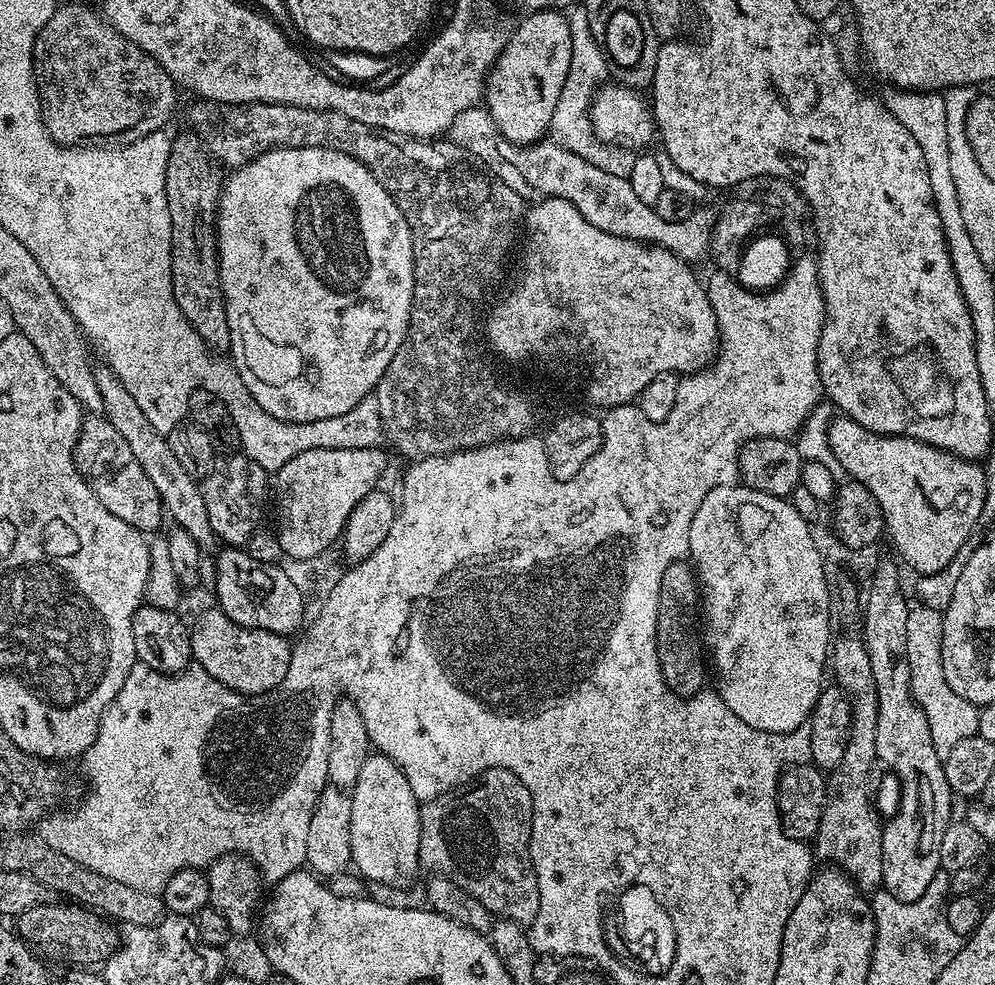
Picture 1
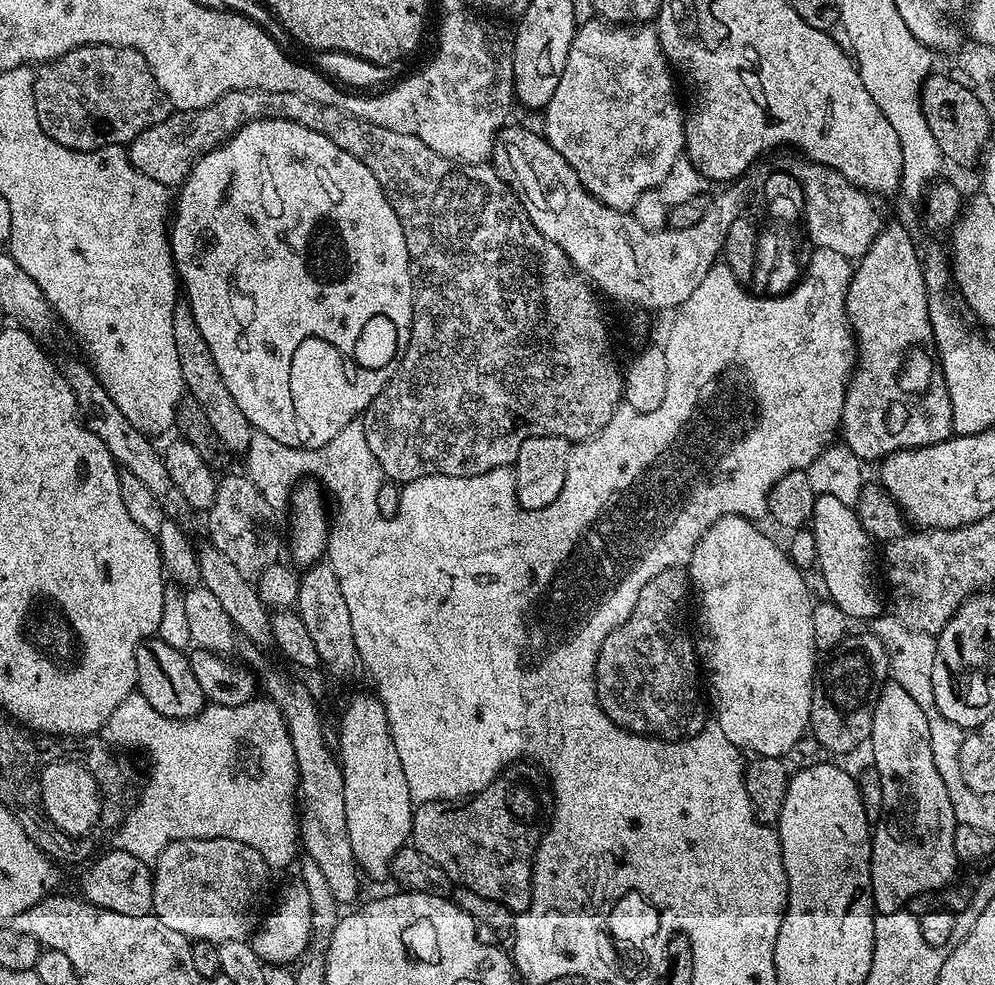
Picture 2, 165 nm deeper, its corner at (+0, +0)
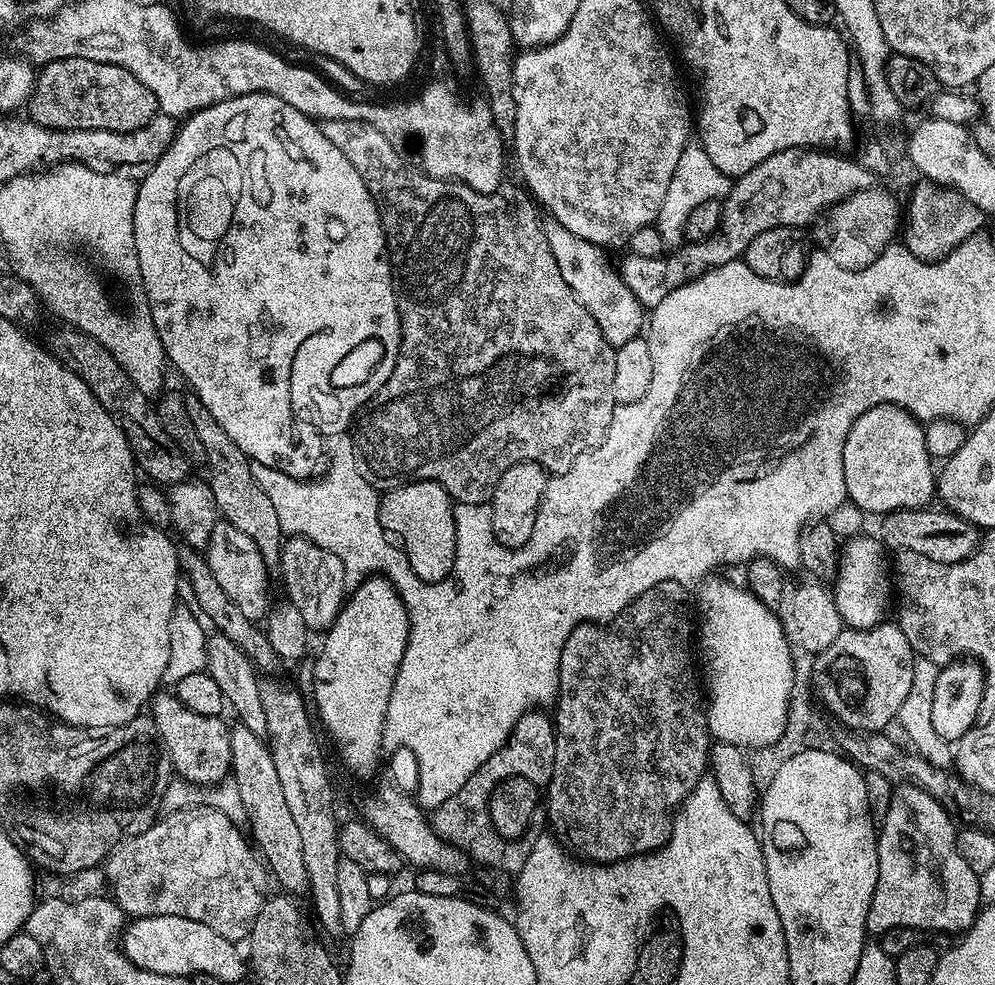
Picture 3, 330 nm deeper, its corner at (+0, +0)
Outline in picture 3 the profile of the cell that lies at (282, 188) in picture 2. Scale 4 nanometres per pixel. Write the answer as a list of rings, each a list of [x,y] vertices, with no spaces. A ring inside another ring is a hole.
[[[265,92],[231,96],[228,100],[212,104],[208,108],[202,108],[199,112],[193,112],[191,116],[187,117],[179,125],[176,136],[166,150],[166,154],[162,154],[162,158],[158,158],[156,165],[139,181],[134,202],[134,246],[140,267],[139,283],[144,284],[144,296],[148,299],[146,301],[148,314],[158,330],[158,336],[162,338],[167,363],[171,367],[173,364],[188,379],[192,386],[191,391],[210,410],[210,414],[214,414],[214,418],[218,418],[222,430],[226,430],[226,434],[230,434],[230,438],[234,438],[234,442],[238,442],[240,449],[247,454],[253,464],[270,466],[282,474],[292,476],[295,480],[309,479],[315,473],[312,471],[319,466],[320,459],[322,459],[321,464],[325,459],[324,440],[331,441],[349,431],[357,413],[390,378],[400,353],[400,315],[396,305],[396,290],[392,275],[392,261],[388,254],[388,240],[384,237],[384,227],[380,221],[380,207],[377,206],[376,200],[370,194],[362,174],[358,174],[358,170],[354,170],[354,166],[350,166],[350,158],[346,158],[346,154],[342,154],[342,150],[338,150],[338,146],[334,146],[334,142],[330,142],[330,138],[326,138],[326,134],[322,134],[319,123],[313,117],[294,110],[294,106],[290,106],[290,102],[282,102],[282,98],[271,96]]]

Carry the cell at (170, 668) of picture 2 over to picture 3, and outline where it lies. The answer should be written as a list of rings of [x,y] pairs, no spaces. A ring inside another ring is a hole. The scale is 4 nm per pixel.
[[[168,690],[157,691],[152,697],[150,715],[157,723],[158,734],[172,759],[173,769],[198,784],[214,784],[223,776],[227,777],[232,763],[229,725],[224,725],[223,719],[190,710],[171,691],[164,691]]]

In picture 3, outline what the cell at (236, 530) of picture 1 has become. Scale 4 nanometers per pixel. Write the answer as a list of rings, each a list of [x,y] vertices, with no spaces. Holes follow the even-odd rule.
[[[217,522],[210,534],[210,542],[206,549],[208,565],[214,570],[215,580],[222,585],[222,590],[242,614],[253,622],[260,622],[267,617],[270,607],[268,600],[268,568],[269,561],[264,559],[262,550],[250,538],[250,534],[244,534],[238,526],[227,522]]]

